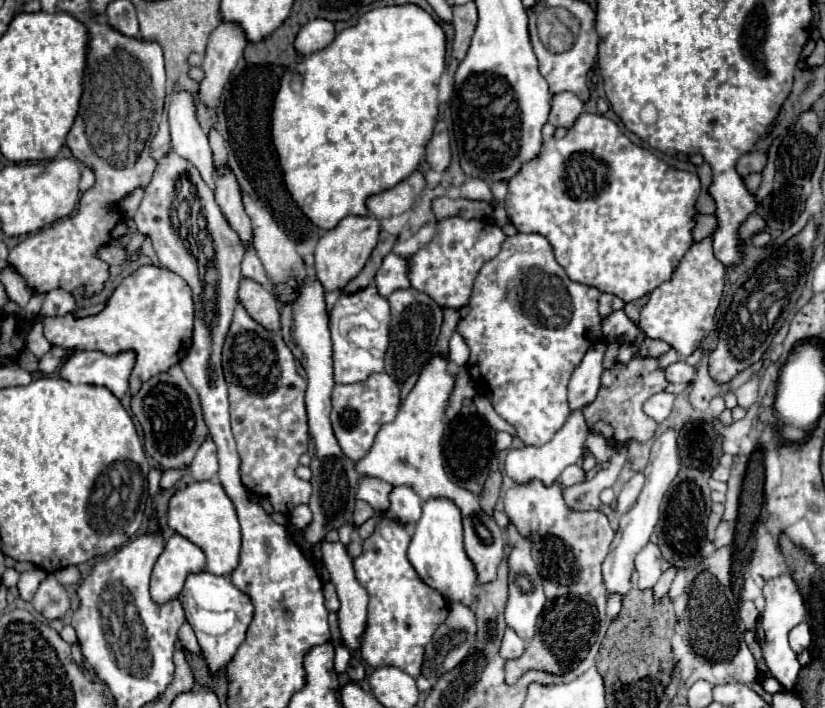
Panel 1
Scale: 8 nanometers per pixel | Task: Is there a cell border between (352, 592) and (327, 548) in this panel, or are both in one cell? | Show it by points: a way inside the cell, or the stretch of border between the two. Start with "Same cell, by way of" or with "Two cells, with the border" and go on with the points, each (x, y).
Same cell, by way of (348, 586)

